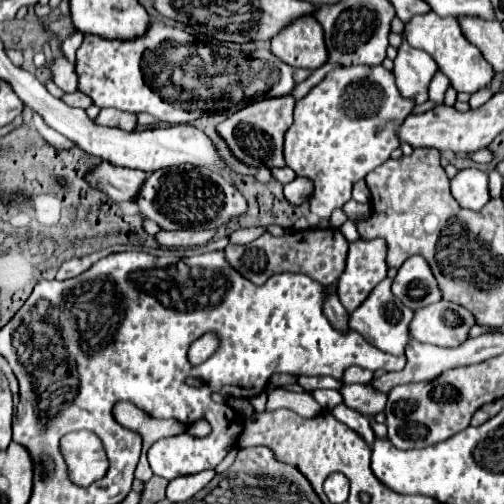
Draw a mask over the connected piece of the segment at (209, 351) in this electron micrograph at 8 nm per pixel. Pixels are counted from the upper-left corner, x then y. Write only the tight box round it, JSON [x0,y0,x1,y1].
[188,334,220,364]

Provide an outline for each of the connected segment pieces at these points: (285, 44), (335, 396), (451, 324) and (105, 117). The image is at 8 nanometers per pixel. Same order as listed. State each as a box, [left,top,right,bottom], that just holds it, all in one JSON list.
[[270,16,328,70],[310,390,342,410],[410,300,474,348],[96,108,138,132]]

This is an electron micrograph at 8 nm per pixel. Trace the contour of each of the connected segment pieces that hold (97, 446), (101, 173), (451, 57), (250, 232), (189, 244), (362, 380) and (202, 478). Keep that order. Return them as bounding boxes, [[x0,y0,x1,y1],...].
[[60,432,108,486],[86,162,146,202],[404,12,494,94],[230,228,266,244],[156,230,218,248],[343,366,372,384],[166,472,214,502]]

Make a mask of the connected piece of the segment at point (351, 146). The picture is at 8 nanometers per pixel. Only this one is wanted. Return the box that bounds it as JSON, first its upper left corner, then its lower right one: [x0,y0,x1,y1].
[284,66,414,218]

